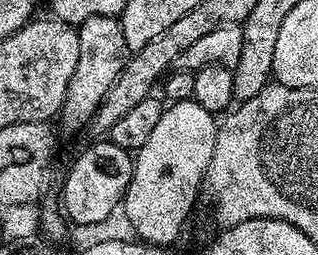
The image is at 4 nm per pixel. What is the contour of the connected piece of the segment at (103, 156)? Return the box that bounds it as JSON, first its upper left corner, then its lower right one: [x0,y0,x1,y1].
[62,140,134,226]

